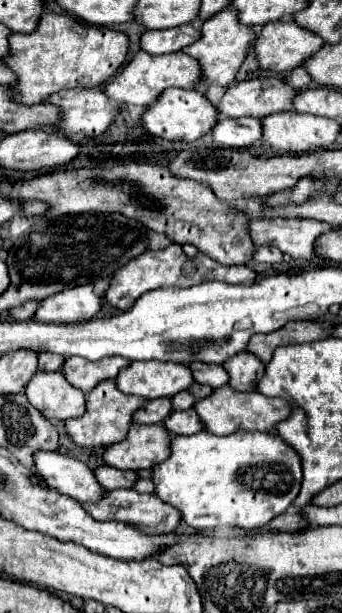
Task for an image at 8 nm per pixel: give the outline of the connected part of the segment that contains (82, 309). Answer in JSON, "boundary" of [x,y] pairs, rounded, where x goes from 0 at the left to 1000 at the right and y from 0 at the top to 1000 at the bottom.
{"boundary":[[[243,463],[231,470],[190,470],[184,476],[126,489],[114,506],[102,509],[102,522],[161,529],[254,525],[289,506],[295,506],[295,483],[272,476],[272,463]]]}

